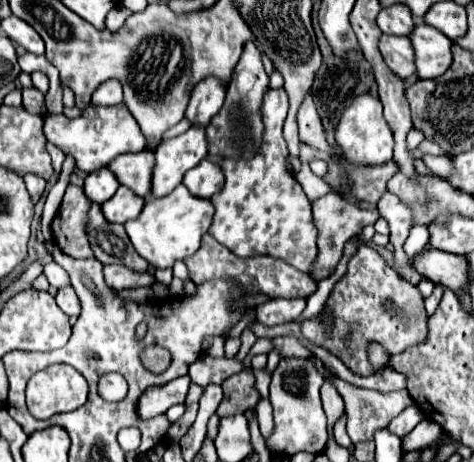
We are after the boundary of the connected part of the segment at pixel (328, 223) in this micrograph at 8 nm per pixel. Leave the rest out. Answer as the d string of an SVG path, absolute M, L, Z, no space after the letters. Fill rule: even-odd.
M328 192L326 196L312 200L312 210L314 210L316 228L318 228L318 232L320 232L320 236L318 236L320 254L318 254L318 260L316 260L316 264L314 264L314 272L310 272L310 276L312 276L314 280L322 280L322 278L330 276L330 274L334 272L336 264L340 262L344 242L346 242L348 238L352 238L352 236L358 236L364 226L374 224L380 215L377 208L362 210L362 208L358 208L356 204L346 202L344 196L338 194L338 192Z

